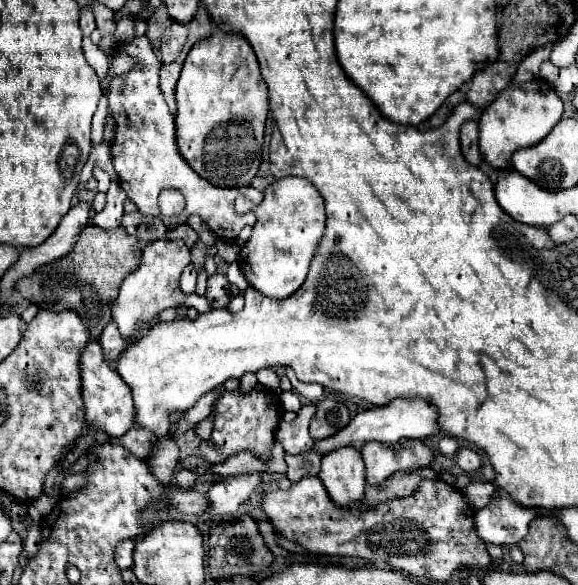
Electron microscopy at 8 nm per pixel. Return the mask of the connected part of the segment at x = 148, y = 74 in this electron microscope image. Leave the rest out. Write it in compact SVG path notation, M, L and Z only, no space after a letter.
M137 37L133 43L119 47L127 55L139 61L139 67L133 67L129 73L115 77L109 85L109 109L117 121L115 141L111 145L113 167L119 175L119 183L125 189L127 197L139 207L143 215L159 215L157 195L163 187L175 187L183 193L187 205L185 211L177 217L163 217L165 227L185 223L187 217L199 215L211 231L221 239L237 239L243 225L255 223L255 213L249 211L245 215L235 213L235 199L239 195L249 197L255 205L261 203L263 193L253 187L241 189L223 189L215 187L209 181L203 181L189 165L179 157L179 147L175 141L175 121L163 101L163 93L159 89L159 59L153 53L151 41L147 37Z

